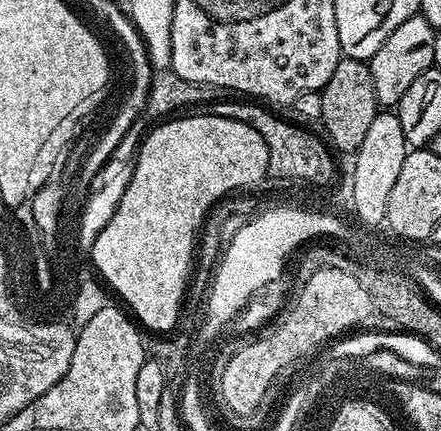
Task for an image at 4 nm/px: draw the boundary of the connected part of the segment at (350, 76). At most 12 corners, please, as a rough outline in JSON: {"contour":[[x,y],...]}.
{"contour":[[342,57],[320,91],[324,137],[356,155],[379,113],[368,61]]}

